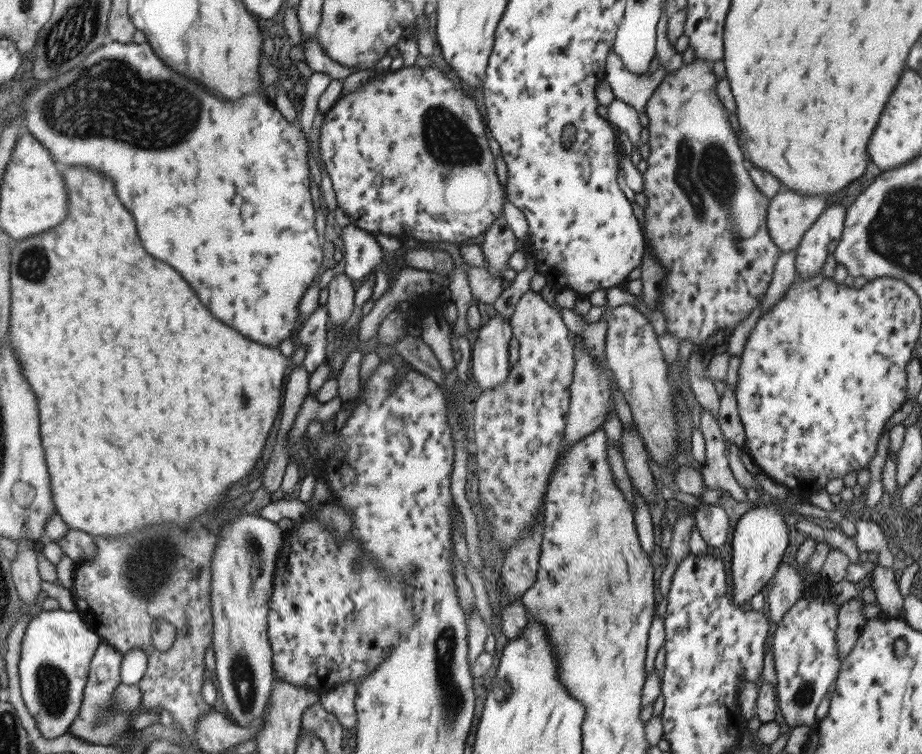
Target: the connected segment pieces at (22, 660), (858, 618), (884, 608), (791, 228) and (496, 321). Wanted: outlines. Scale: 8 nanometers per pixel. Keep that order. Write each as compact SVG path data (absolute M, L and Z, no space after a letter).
M42 610L30 618L20 643L17 676L23 704L43 738L64 735L77 717L89 666L100 643L75 610Z
M850 598L845 604L838 608L837 626L835 631L835 648L837 655L843 661L843 658L853 648L854 642L859 636L859 631L869 620L862 614L862 599Z
M875 565L870 571L870 588L883 614L904 619L903 599L890 568Z
M781 188L768 202L765 226L780 253L795 250L803 234L821 215L827 196L805 196Z
M493 314L477 328L473 347L470 349L472 375L481 390L495 388L508 375L508 344L512 337L509 320Z

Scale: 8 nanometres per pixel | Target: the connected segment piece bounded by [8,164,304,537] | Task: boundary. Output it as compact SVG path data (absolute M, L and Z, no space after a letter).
M81 165L59 168L67 191L67 214L59 226L37 236L16 241L10 248L9 284L10 308L8 338L20 373L37 400L39 436L49 475L54 510L67 527L81 530L92 537L118 537L147 524L173 522L185 528L195 514L213 512L221 505L219 498L225 488L239 482L253 470L267 432L281 404L283 379L292 367L302 364L304 348L296 345L289 357L281 355L275 346L265 346L241 336L234 328L223 324L199 304L197 296L181 280L173 268L143 252L135 234L131 214L121 206L113 192L113 182L95 170Z

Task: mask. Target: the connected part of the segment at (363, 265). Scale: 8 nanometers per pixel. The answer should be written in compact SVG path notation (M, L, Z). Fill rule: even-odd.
M349 224L342 228L344 273L351 282L360 280L365 274L376 271L381 264L383 250L365 230L355 228Z

